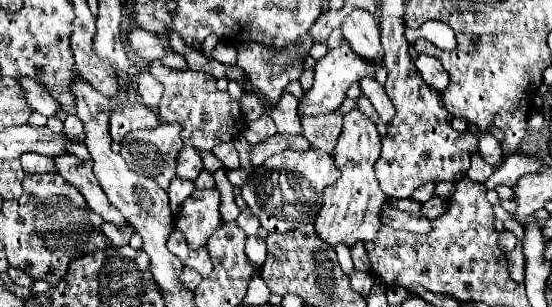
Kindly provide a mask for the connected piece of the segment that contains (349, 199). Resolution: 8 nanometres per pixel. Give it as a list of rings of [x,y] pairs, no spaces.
[[[358,108],[346,112],[344,128],[334,150],[334,162],[342,176],[334,182],[334,186],[326,186],[324,204],[314,222],[318,236],[330,246],[342,242],[350,248],[358,240],[374,240],[380,228],[380,220],[378,220],[380,210],[388,200],[386,194],[382,194],[378,180],[374,178],[372,166],[378,160],[378,154],[380,154],[380,136],[376,126],[370,122],[370,118],[362,114]]]

